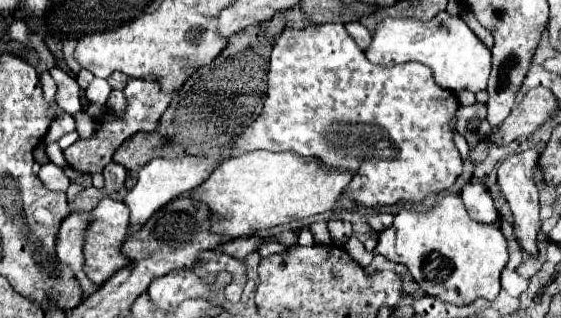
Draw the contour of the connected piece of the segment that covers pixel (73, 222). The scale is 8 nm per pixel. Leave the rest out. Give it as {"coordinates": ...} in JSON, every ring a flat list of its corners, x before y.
{"coordinates":[[90,210,88,212,80,212,80,214,70,214,68,218,64,218,62,224,60,224,58,240,56,240,58,260,72,270,72,274,80,282,82,294,86,298,92,296,96,290,100,290,100,284,88,280,88,276,82,270,82,264,84,264,82,230,84,230,84,222,88,222,88,214,90,214]]}

